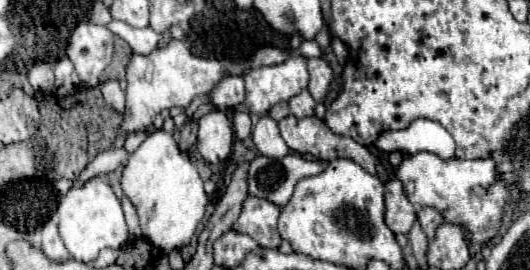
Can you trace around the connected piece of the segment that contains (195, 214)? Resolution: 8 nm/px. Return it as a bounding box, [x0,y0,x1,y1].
[120,130,208,254]

